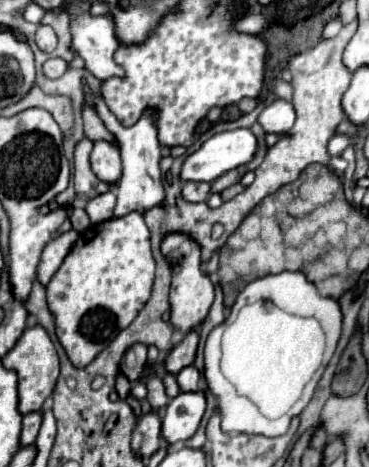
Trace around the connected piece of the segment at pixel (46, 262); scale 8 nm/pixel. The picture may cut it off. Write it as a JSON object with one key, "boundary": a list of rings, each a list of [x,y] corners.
{"boundary":[[[75,229],[63,233],[61,237],[53,239],[45,249],[43,249],[43,255],[41,255],[41,261],[39,261],[39,267],[37,267],[37,279],[47,285],[49,279],[55,275],[55,271],[61,267],[63,259],[67,257],[67,253],[71,251],[73,243],[77,241],[79,233]]]}

